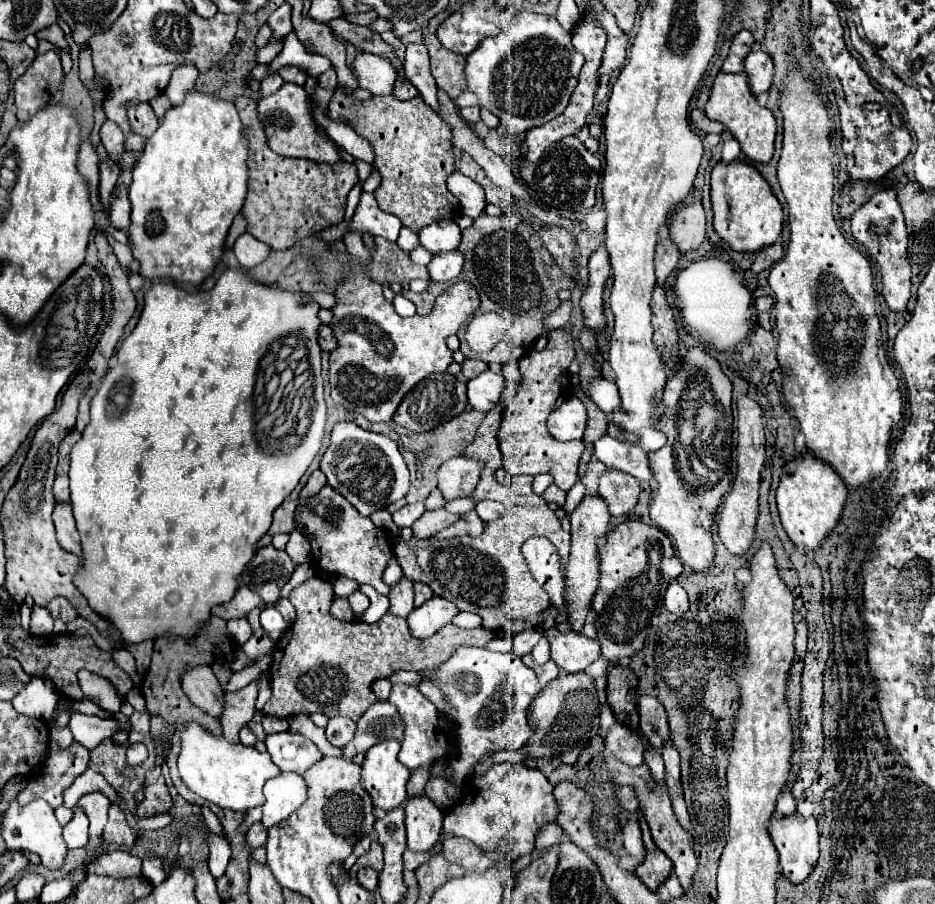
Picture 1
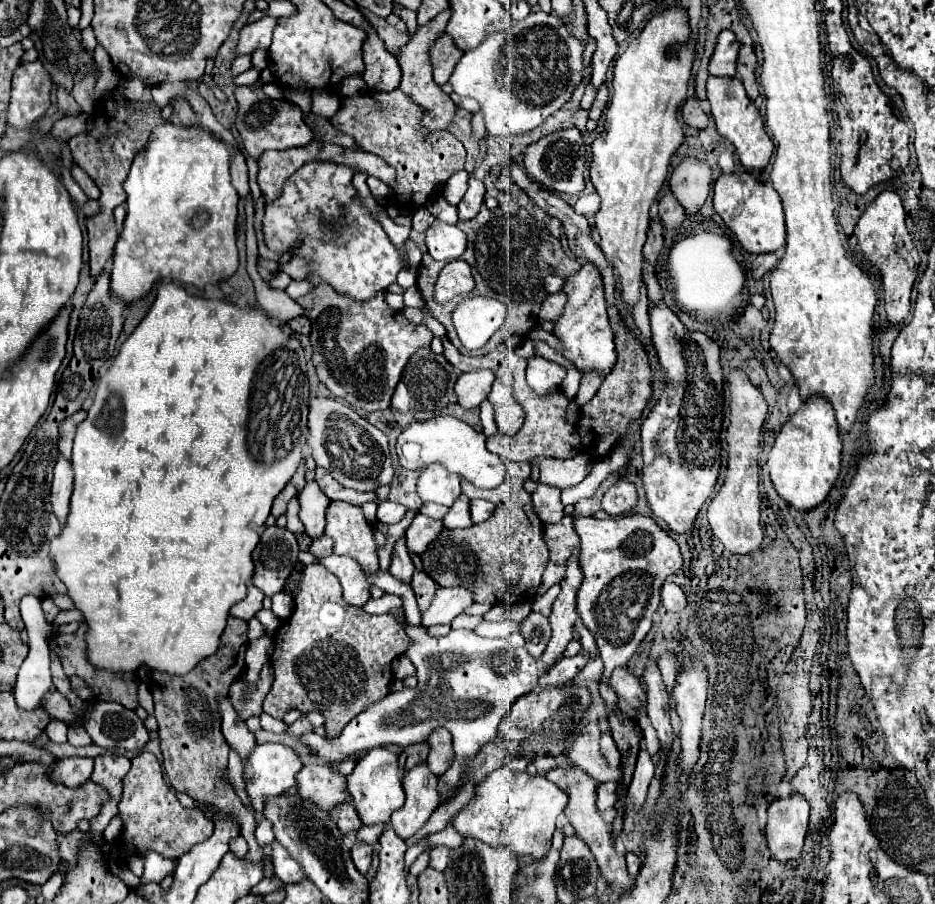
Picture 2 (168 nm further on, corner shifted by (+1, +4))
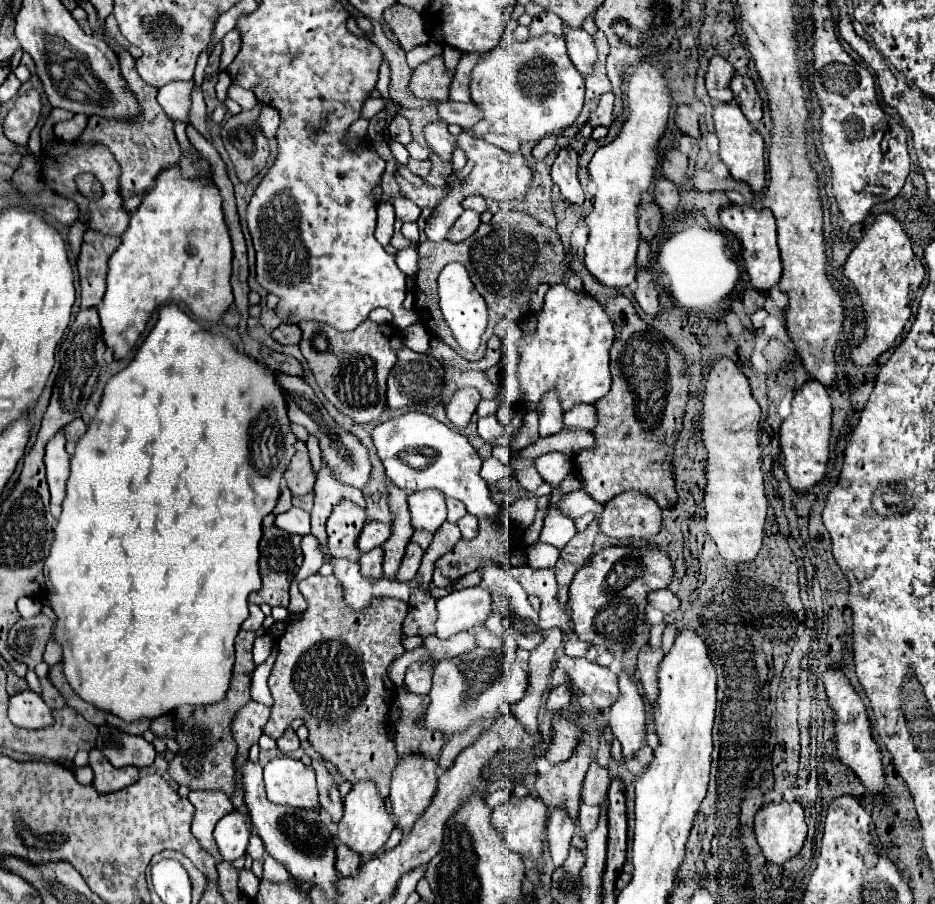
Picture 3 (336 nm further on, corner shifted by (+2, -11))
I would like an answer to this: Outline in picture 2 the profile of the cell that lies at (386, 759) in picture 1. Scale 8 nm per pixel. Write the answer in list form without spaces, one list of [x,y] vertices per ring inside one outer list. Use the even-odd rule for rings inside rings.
[[[384,747],[370,749],[364,757],[358,759],[356,769],[348,775],[348,789],[352,793],[352,801],[364,825],[388,823],[390,815],[404,805],[404,789],[402,789],[402,779],[400,779],[398,755]]]

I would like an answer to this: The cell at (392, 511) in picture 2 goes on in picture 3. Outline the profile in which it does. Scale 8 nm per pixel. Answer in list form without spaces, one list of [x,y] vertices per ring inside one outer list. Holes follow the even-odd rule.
[[[369,522],[365,524],[365,528],[361,530],[361,536],[357,538],[357,548],[361,548],[361,552],[369,552],[377,546],[381,546],[391,534],[389,524],[381,524],[381,522]]]

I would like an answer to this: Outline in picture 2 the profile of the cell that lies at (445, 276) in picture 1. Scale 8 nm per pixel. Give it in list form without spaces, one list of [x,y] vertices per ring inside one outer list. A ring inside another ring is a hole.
[[[434,221],[430,229],[426,231],[426,247],[428,253],[432,251],[432,259],[450,263],[462,257],[466,251],[466,235],[456,225]]]

